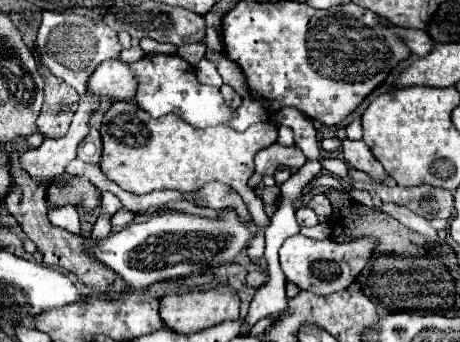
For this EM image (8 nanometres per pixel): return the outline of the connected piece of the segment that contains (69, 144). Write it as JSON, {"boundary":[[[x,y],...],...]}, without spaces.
{"boundary":[[[86,95],[80,99],[80,107],[74,115],[74,121],[68,133],[60,139],[44,139],[38,149],[28,149],[22,153],[24,169],[38,179],[58,177],[64,173],[64,167],[76,157],[76,145],[86,137],[90,127],[88,113],[100,109],[100,97]]]}

